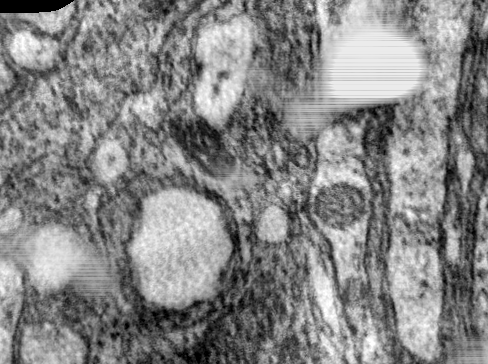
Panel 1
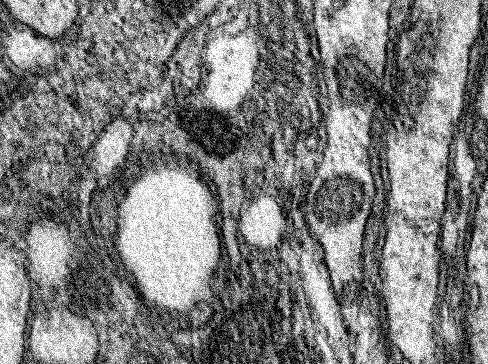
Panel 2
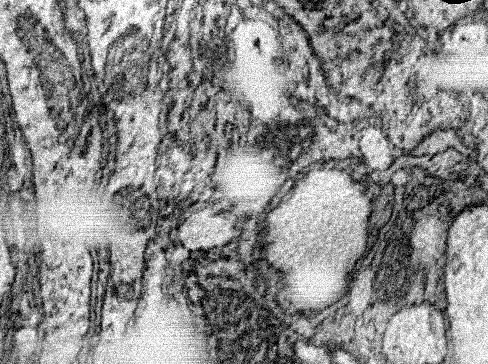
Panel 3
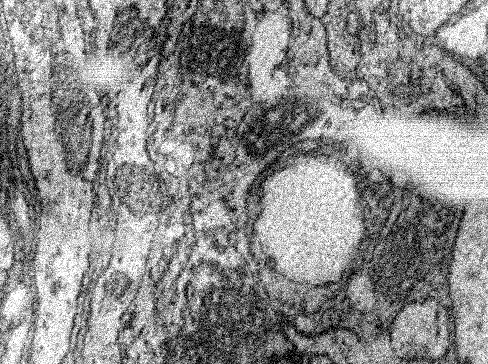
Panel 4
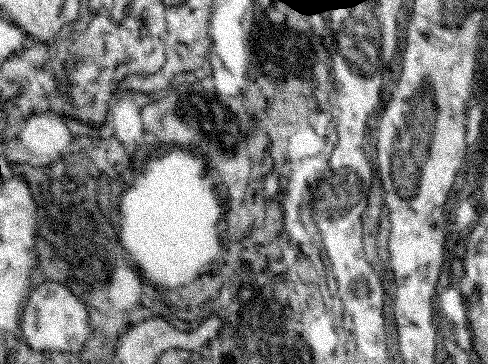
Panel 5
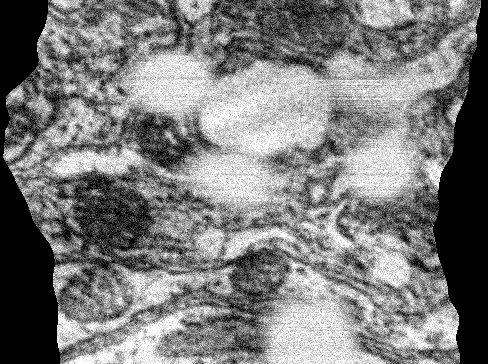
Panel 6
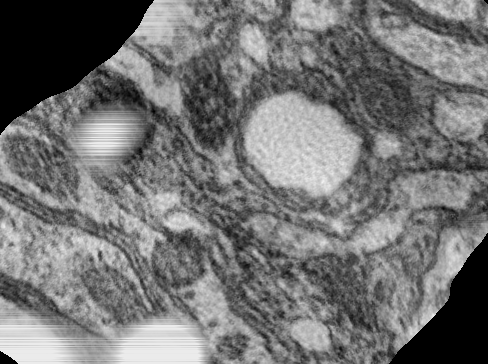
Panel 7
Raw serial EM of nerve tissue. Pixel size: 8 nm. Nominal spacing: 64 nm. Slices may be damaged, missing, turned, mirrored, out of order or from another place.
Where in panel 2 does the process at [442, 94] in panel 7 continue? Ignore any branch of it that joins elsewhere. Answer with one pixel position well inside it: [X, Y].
[60, 337]

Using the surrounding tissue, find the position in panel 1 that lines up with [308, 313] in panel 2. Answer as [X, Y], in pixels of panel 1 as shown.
[311, 309]

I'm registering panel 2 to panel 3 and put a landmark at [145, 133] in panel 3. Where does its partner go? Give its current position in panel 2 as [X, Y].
[343, 126]

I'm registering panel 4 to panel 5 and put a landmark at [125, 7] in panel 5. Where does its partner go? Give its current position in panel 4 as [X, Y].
[361, 10]

